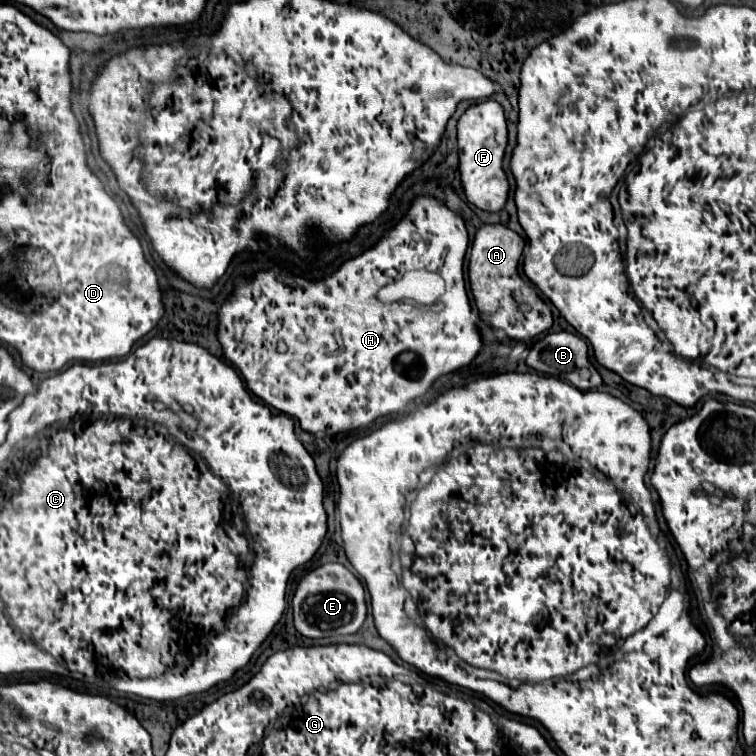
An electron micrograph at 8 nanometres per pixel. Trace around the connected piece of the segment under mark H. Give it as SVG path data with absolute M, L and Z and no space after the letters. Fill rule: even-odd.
M420 195L412 201L410 209L406 211L406 215L400 219L400 223L396 223L394 227L386 229L384 235L378 239L376 245L372 245L370 249L366 249L364 253L360 253L358 257L350 259L350 261L344 261L334 273L318 279L318 281L312 281L312 279L306 279L306 277L298 277L294 275L288 267L284 265L274 265L270 269L260 269L256 271L252 277L238 277L234 281L234 291L228 295L228 299L224 301L224 305L220 307L218 311L218 341L222 345L222 351L224 351L224 357L242 373L248 389L258 397L262 399L264 403L276 407L278 411L290 415L290 417L296 417L302 425L304 431L308 433L326 433L326 435L336 435L336 433L344 433L344 431L352 431L352 429L360 429L360 427L368 427L372 421L376 421L378 417L384 417L384 415L392 415L392 413L400 413L406 409L408 403L412 403L416 397L422 397L424 393L428 393L428 389L432 387L432 383L442 377L442 375L448 375L448 373L454 373L458 371L460 367L466 367L470 365L484 341L482 341L482 335L480 335L480 329L476 325L476 319L474 319L474 311L472 311L472 305L470 305L470 299L468 299L468 293L466 293L466 283L464 283L464 257L466 257L466 249L468 249L468 227L466 227L466 221L462 217L462 213L458 211L452 211L442 199L438 197L430 197L430 195ZM410 269L426 269L426 271L434 271L438 275L442 275L442 279L446 281L446 293L440 297L438 303L430 305L430 307L420 307L412 301L402 301L402 303L390 303L390 305L384 305L376 299L376 291L380 287L384 287L386 283L390 281L396 281L400 279L406 271Z

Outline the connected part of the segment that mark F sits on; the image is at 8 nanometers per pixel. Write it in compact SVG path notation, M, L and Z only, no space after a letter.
M486 99L474 103L458 121L458 147L460 147L460 173L466 197L472 205L486 211L500 211L506 205L510 183L504 169L504 153L508 147L506 115L498 101Z

